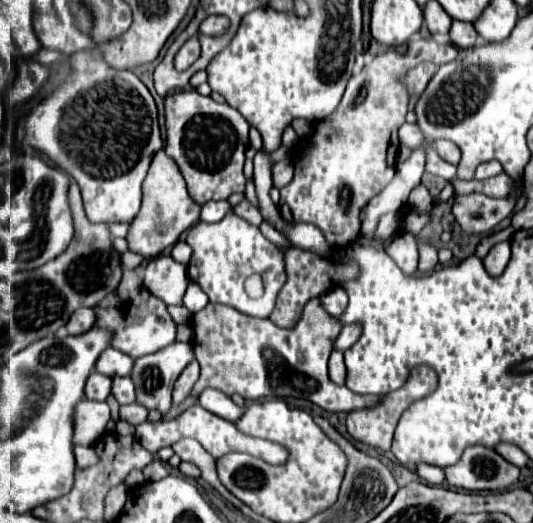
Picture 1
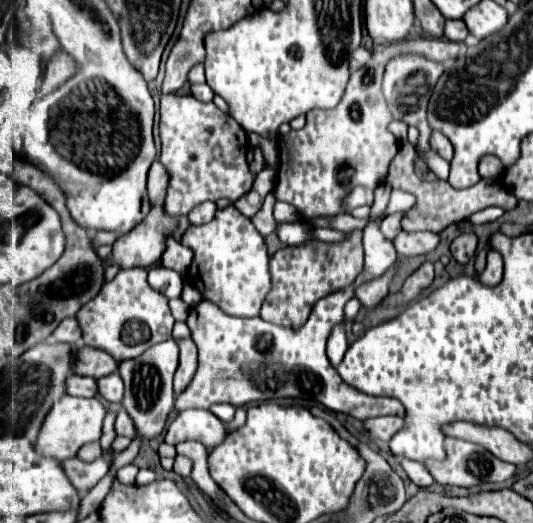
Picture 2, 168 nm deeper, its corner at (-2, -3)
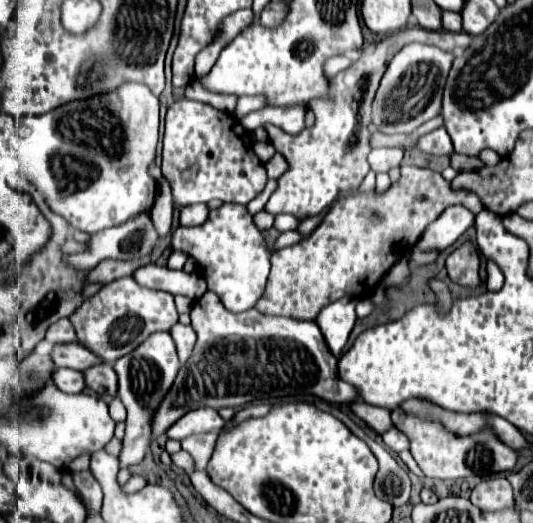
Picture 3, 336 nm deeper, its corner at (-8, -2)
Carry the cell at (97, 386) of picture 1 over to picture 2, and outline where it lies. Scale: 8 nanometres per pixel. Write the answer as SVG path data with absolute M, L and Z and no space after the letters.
M71 376L71 380L67 380L67 394L69 396L81 396L81 398L95 398L99 392L97 388L97 380L89 378L89 376Z

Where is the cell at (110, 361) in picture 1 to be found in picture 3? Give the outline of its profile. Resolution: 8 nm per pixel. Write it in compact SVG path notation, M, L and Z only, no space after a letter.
M65 343L65 345L53 347L51 361L55 363L55 367L69 367L75 371L83 371L93 363L101 363L97 355L93 355L89 349L85 349L79 343Z

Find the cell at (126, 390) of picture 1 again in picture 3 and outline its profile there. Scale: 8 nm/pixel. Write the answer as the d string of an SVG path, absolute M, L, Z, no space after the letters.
M97 363L83 371L85 385L89 391L95 391L105 397L117 395L117 375L109 363Z

